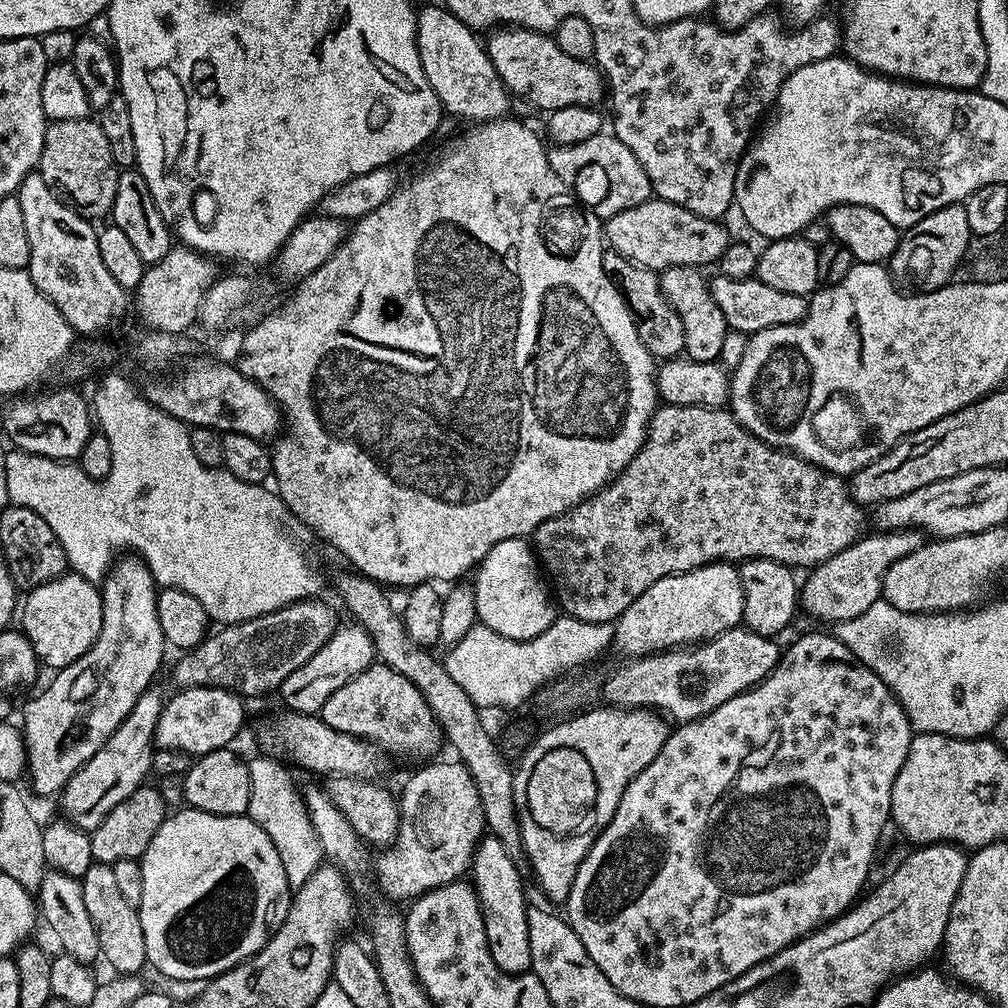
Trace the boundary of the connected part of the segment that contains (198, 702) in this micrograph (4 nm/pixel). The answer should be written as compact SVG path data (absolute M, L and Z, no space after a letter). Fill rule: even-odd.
M194 686L193 688L181 688L179 690L173 691L173 696L169 695L164 702L164 709L158 720L158 726L156 727L156 739L154 741L155 747L157 749L166 749L174 751L184 751L191 754L193 758L199 758L205 756L208 752L213 752L219 748L229 747L233 742L232 739L240 732L240 727L244 724L244 704L245 701L241 699L237 693L233 692L230 688L215 688L214 686Z

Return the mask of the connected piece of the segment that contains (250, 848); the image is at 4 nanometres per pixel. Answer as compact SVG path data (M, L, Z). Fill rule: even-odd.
M181 807L164 819L158 834L154 834L150 846L146 846L139 862L142 866L142 902L138 906L138 911L142 922L142 934L146 934L148 964L156 967L162 975L169 976L172 980L207 982L230 970L235 964L250 959L254 953L261 952L272 934L279 930L292 904L294 892L286 882L286 870L282 870L282 858L278 858L278 850L274 850L274 842L270 842L270 838L266 838L263 830L253 820L248 819L247 815L219 816L197 808Z

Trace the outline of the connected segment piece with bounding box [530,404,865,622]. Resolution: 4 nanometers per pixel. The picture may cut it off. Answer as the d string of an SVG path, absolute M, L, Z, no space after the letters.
M664 404L657 407L656 413L653 414L652 420L648 424L648 432L644 436L638 454L634 454L634 458L630 458L627 466L621 472L617 472L600 491L595 492L588 499L582 500L570 510L542 522L536 527L530 540L534 545L539 563L554 589L555 599L567 615L586 622L614 622L624 613L626 606L630 606L630 602L634 602L634 598L638 598L643 592L650 590L650 586L654 586L654 582L679 572L689 572L698 566L706 566L713 562L743 562L757 560L761 556L770 558L779 564L811 570L817 564L826 562L828 558L834 558L834 554L846 550L846 546L850 546L854 541L860 539L865 531L864 512L865 509L853 500L845 477L835 476L833 472L826 472L817 464L810 464L792 452L771 448L769 444L746 431L732 417L731 411L727 407L703 408L702 406Z

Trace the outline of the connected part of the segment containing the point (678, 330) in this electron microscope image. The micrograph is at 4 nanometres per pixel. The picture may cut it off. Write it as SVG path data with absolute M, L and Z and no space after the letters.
M611 250L605 251L602 270L606 270L608 277L624 295L624 301L628 303L628 308L636 319L636 329L638 338L642 338L642 346L646 346L648 353L657 361L677 359L684 352L686 334L682 331L682 320L678 318L674 306L670 306L670 302L662 294L659 275L653 269L634 264L622 254Z

